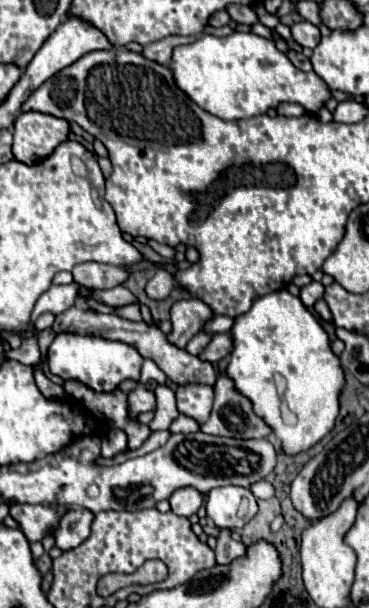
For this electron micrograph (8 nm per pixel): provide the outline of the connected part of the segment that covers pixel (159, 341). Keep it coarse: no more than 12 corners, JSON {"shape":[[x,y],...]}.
{"shape":[[71,306],[55,334],[135,346],[177,386],[213,386],[211,362],[169,344],[159,328]]}

